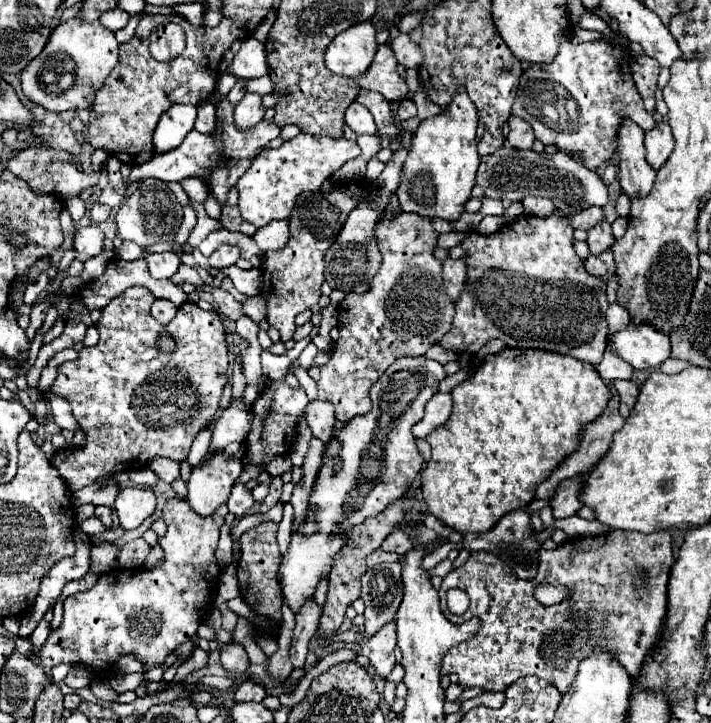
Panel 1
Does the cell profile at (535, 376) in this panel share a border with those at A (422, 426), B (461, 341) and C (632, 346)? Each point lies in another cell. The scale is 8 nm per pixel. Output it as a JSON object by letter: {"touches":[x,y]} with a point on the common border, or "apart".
{"A":{"touches":[445,421]},"B":{"touches":[552,351]},"C":"apart"}

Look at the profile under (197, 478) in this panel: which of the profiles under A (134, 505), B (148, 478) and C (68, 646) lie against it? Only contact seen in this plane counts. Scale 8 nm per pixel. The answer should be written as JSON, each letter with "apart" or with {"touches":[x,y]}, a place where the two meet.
{"A":"apart","B":"apart","C":{"touches":[199,513]}}

